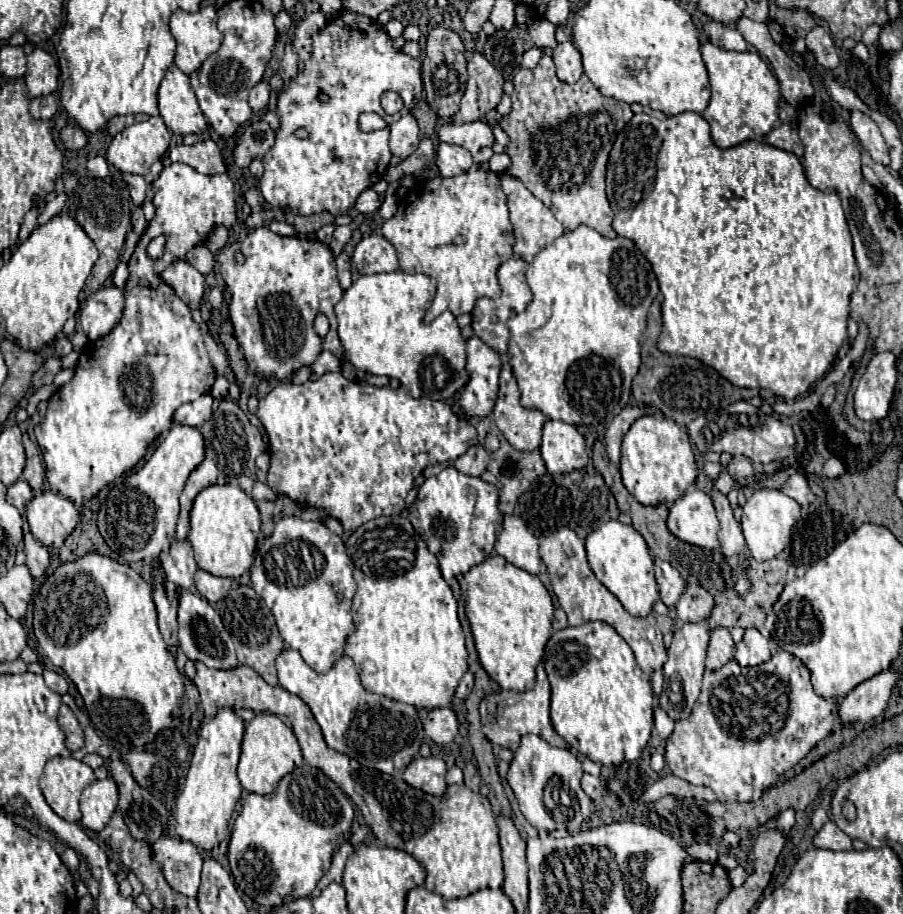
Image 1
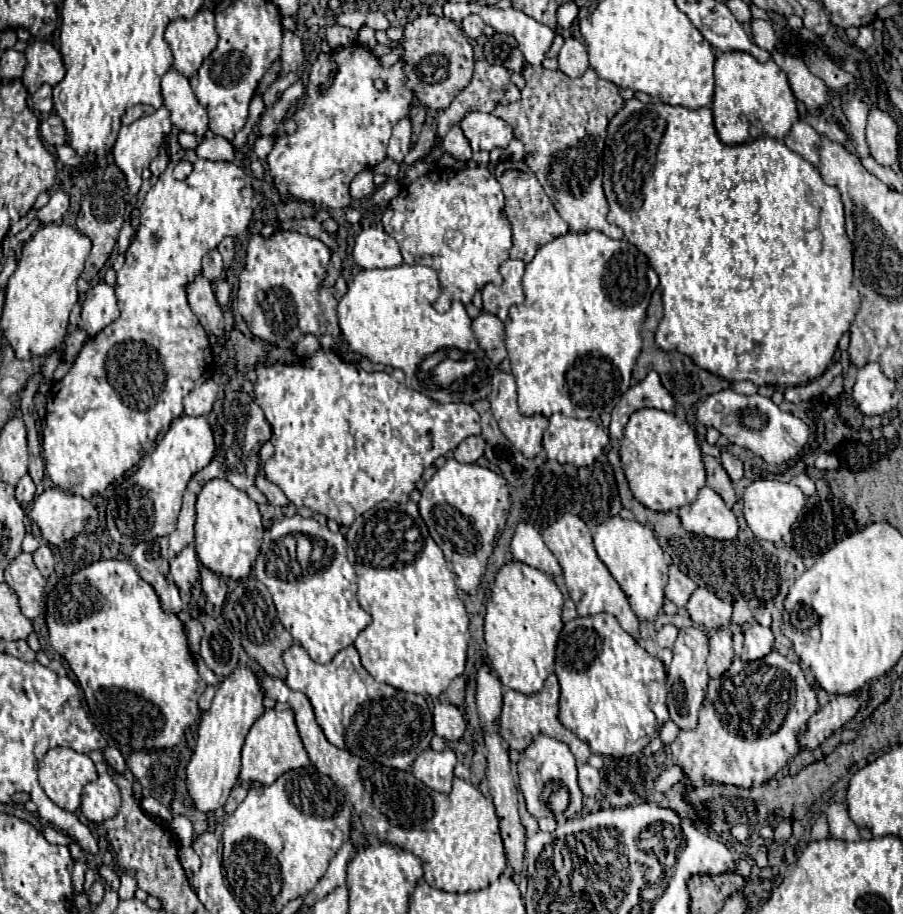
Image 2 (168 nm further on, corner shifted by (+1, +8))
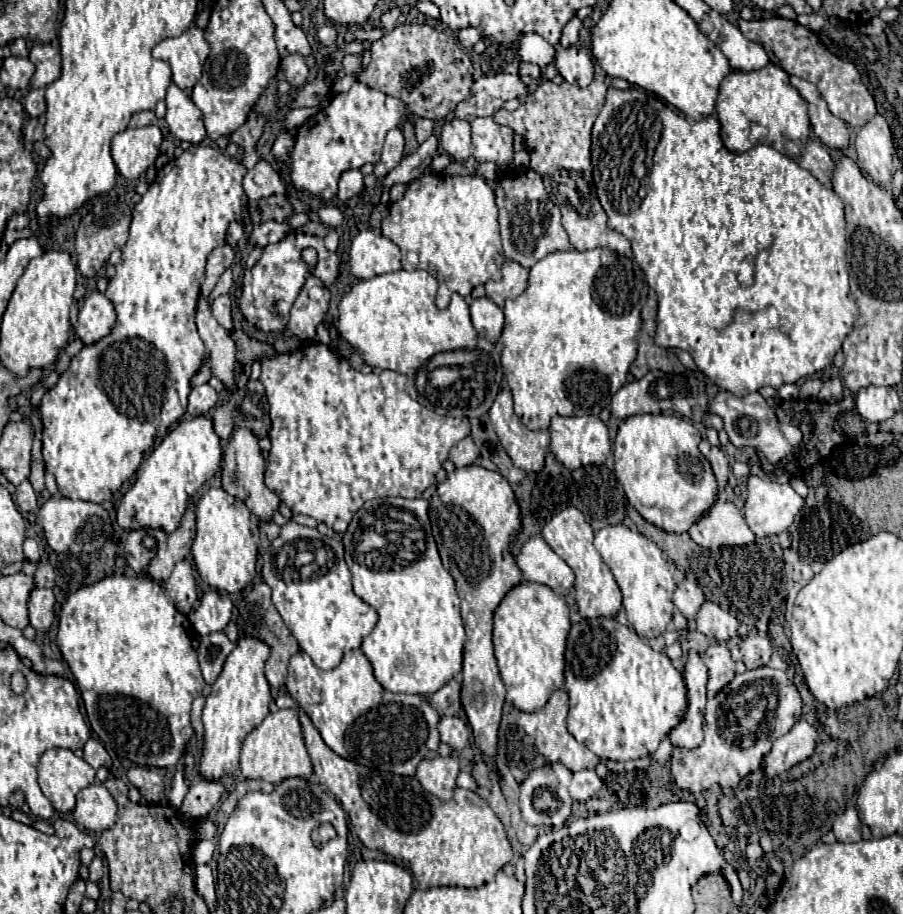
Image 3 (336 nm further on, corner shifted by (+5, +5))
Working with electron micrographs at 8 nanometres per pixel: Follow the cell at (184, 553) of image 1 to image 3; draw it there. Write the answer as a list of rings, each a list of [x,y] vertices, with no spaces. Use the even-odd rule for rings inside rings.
[[[179,561],[173,569],[167,585],[171,589],[171,595],[173,595],[177,609],[187,615],[197,603],[197,585],[195,577],[193,577],[191,563]]]

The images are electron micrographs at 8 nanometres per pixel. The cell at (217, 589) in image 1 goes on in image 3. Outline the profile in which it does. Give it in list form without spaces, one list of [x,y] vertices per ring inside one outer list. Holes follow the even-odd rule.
[[[209,591],[201,597],[199,607],[189,615],[195,631],[199,635],[209,635],[213,631],[223,631],[231,621],[231,599],[225,591]]]

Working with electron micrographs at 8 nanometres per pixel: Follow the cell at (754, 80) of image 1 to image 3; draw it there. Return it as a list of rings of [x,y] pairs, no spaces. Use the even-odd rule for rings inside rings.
[[[773,63],[751,73],[729,73],[719,89],[717,117],[723,129],[721,139],[733,153],[745,153],[751,147],[763,143],[797,161],[811,137],[807,101],[789,83],[789,75]]]

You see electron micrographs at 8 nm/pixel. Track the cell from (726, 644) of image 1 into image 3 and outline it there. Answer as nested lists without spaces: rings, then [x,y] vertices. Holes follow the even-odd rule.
[[[725,645],[709,647],[703,661],[705,661],[707,669],[709,669],[707,695],[715,697],[735,677],[735,661],[731,659],[731,653],[729,653],[729,649]]]

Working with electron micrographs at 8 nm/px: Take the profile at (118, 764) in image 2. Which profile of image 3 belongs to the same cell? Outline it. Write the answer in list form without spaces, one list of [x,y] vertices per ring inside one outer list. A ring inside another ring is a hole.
[[[89,739],[87,743],[85,743],[85,747],[83,747],[83,759],[91,765],[91,767],[95,767],[95,769],[99,769],[101,765],[111,765],[111,757],[109,757],[109,753],[105,751],[105,747],[97,741],[97,739]]]

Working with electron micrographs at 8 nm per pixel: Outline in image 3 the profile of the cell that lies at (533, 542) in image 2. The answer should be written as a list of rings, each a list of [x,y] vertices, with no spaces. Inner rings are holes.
[[[539,535],[521,547],[517,565],[527,581],[547,585],[559,595],[569,595],[575,589],[573,569]]]

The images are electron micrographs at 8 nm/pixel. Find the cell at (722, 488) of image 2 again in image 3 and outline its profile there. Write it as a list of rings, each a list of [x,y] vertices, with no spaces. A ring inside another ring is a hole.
[[[701,439],[699,449],[701,449],[701,453],[709,459],[711,467],[713,467],[713,471],[715,471],[715,477],[717,477],[719,489],[723,489],[725,483],[727,483],[727,475],[729,475],[729,461],[727,461],[725,451],[723,451],[721,447],[711,445],[707,439]]]

